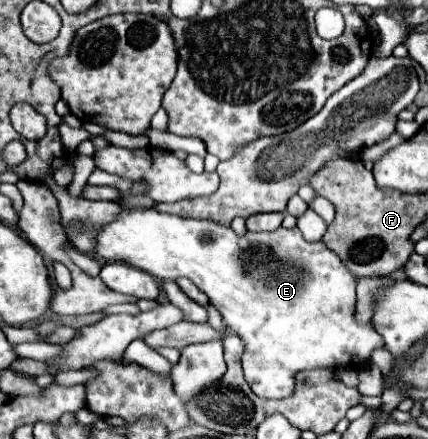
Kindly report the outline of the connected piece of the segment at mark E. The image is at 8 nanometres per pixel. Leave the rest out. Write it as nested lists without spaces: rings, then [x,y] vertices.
[[[122,207],[118,219],[98,233],[96,255],[108,261],[124,261],[162,281],[188,277],[208,295],[210,303],[220,311],[224,325],[244,341],[244,379],[250,389],[264,399],[284,399],[292,395],[294,375],[298,371],[310,367],[334,367],[336,363],[364,365],[370,359],[370,353],[384,345],[372,325],[358,325],[354,319],[356,277],[322,241],[306,241],[298,227],[278,227],[276,231],[246,231],[246,235],[234,235],[232,227],[214,221],[182,219],[140,207]]]

